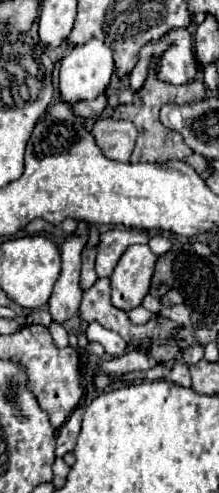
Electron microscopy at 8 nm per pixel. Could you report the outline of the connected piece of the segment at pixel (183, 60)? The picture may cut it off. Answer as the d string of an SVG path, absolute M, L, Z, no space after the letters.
M187 28L171 30L159 42L151 42L141 48L139 62L129 74L131 90L139 90L147 76L151 58L157 58L155 74L159 80L169 84L187 84L197 74L197 60L193 54L193 38Z

